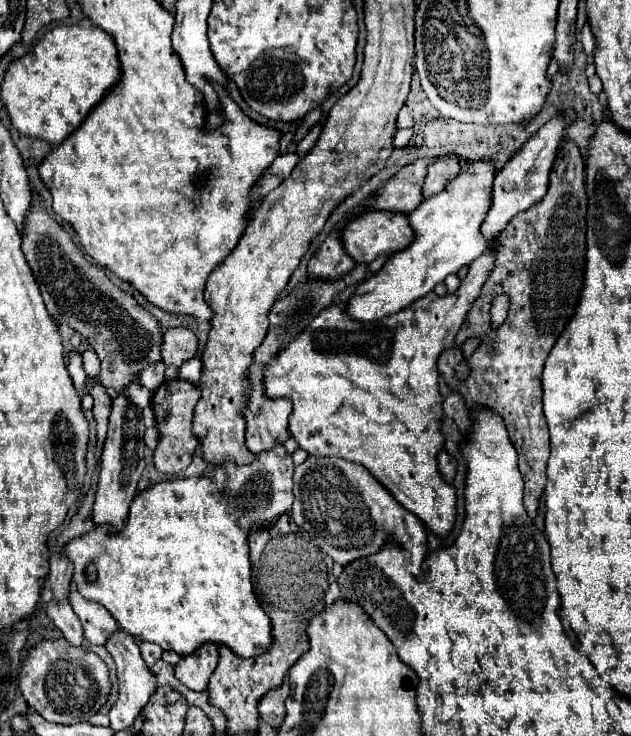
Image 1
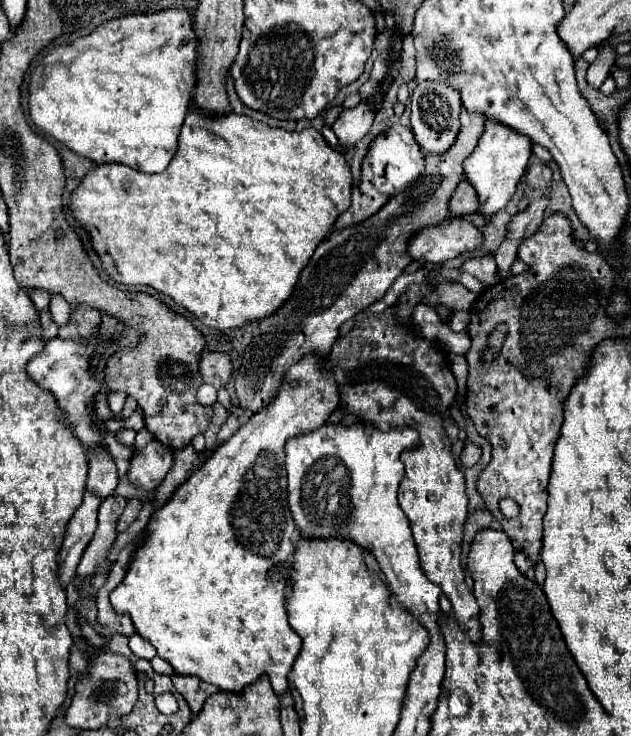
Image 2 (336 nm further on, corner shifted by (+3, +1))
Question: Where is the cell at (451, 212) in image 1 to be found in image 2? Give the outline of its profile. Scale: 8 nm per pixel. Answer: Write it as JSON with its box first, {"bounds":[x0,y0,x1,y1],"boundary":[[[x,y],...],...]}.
{"bounds":[464,120,532,216],"boundary":[[[488,120],[484,126],[484,134],[478,140],[476,150],[464,160],[466,178],[478,192],[480,198],[480,214],[494,216],[516,192],[516,186],[528,166],[528,158],[532,156],[532,140],[520,132],[510,130],[510,126]]]}

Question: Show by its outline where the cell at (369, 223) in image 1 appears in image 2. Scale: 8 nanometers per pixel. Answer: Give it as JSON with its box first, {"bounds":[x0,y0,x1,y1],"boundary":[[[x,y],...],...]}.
{"bounds":[408,220,482,264],"boundary":[[[452,220],[448,224],[418,232],[418,236],[414,236],[408,244],[408,252],[414,260],[442,264],[464,252],[474,252],[482,246],[482,242],[482,232],[474,224],[466,220]]]}

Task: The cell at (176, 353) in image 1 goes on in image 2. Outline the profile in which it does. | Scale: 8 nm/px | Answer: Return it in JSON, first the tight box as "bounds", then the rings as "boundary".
{"bounds":[200,352,232,388],"boundary":[[[204,352],[200,360],[200,374],[206,384],[212,384],[214,388],[224,388],[232,378],[232,362],[226,354]]]}

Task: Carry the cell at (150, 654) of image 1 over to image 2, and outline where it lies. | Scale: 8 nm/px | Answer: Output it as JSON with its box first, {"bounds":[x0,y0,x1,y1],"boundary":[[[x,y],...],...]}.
{"bounds":[128,634,156,660],"boundary":[[[132,634],[132,636],[130,636],[128,646],[130,646],[130,650],[134,652],[134,656],[138,656],[138,658],[152,660],[152,658],[156,656],[154,646],[152,646],[152,644],[150,644],[146,638],[142,638],[142,636],[138,636],[138,634]]]}

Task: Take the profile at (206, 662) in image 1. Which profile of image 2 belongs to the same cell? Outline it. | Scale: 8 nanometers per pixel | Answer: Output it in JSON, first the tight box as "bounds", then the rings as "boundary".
{"bounds":[172,674,220,714],"boundary":[[[174,674],[172,676],[172,682],[176,686],[176,690],[184,696],[184,700],[188,702],[192,714],[198,714],[206,702],[206,698],[210,694],[216,694],[220,692],[218,686],[212,686],[212,684],[206,684],[202,680],[198,680],[196,676],[180,676],[180,674]]]}

